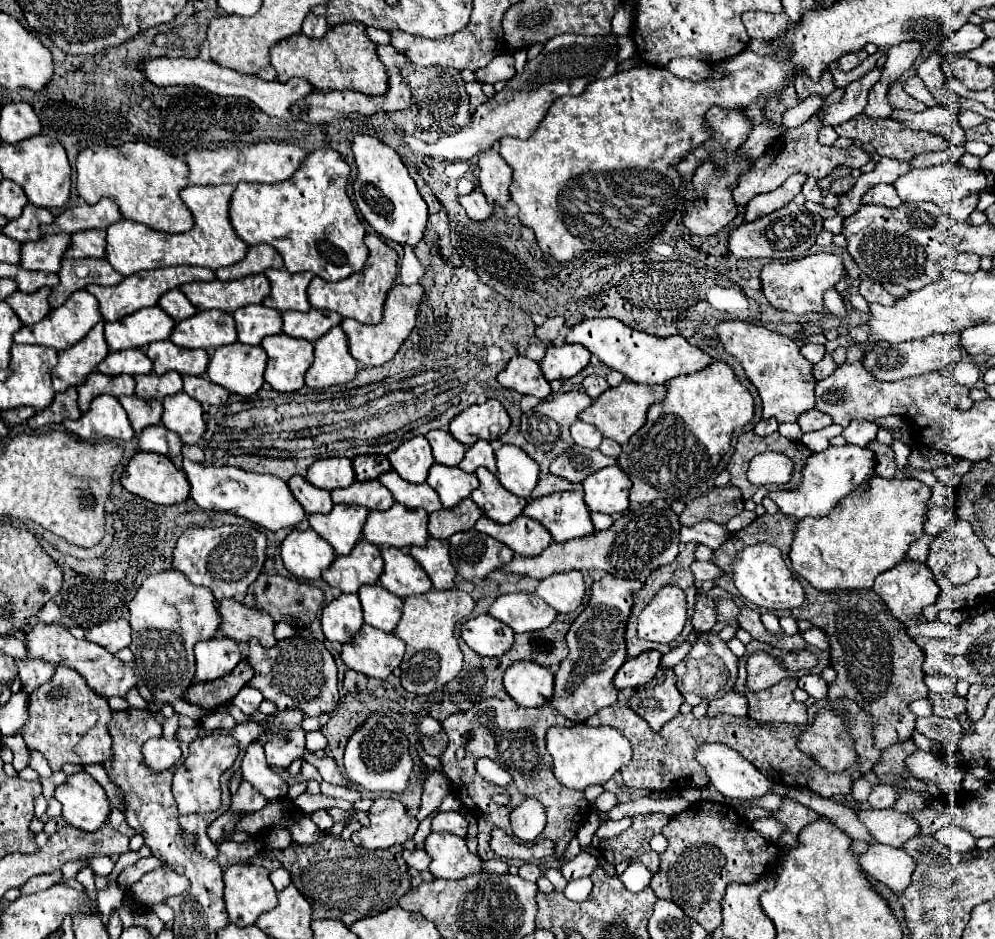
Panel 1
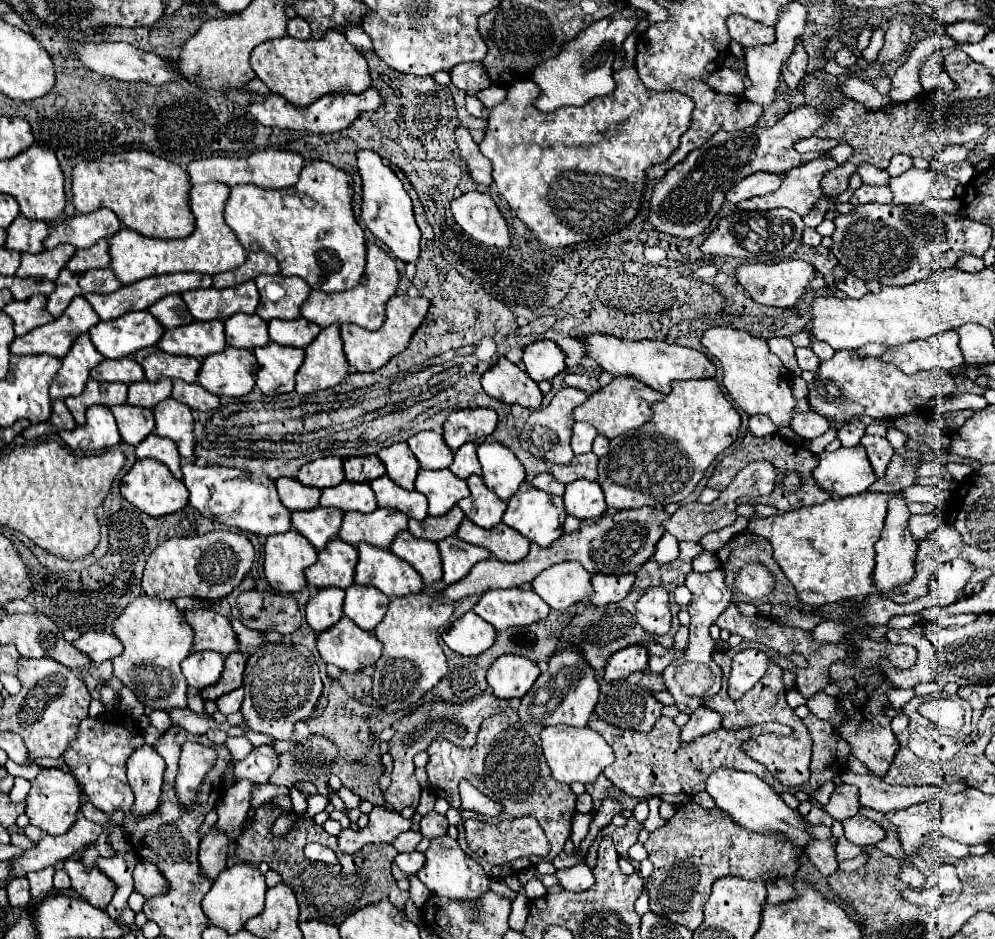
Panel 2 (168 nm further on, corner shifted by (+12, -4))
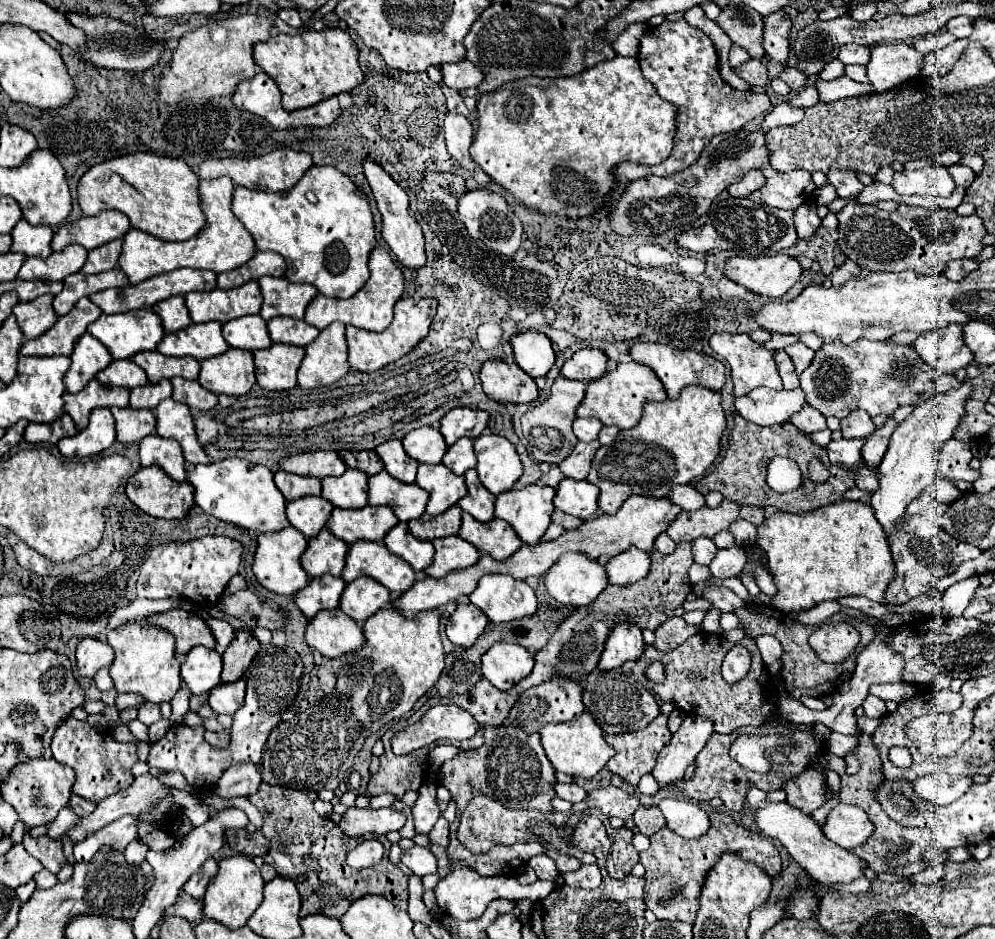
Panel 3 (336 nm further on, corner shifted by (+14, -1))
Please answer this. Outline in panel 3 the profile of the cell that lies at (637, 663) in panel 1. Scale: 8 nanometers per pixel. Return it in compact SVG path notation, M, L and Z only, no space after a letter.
M618 624L604 646L604 652L600 656L598 668L602 670L612 670L622 666L624 662L632 660L636 662L644 652L644 640L642 640L642 630L638 626L622 626Z

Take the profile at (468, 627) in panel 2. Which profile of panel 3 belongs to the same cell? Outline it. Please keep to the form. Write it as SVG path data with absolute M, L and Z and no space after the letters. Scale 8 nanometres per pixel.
M458 604L446 624L446 634L454 646L468 648L484 632L488 618L474 604Z

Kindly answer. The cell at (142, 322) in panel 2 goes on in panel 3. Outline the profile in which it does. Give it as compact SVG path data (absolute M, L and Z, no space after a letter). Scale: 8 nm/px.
M146 308L120 312L120 314L102 314L96 322L92 322L88 326L88 332L94 338L98 338L108 348L112 358L116 358L116 360L118 358L132 358L134 354L144 352L144 350L154 350L164 336L164 328L162 328L160 318L152 310L146 310Z

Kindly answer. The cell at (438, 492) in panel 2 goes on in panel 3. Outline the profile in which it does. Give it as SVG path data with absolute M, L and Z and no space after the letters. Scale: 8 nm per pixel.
M420 464L416 484L430 494L426 512L438 516L466 496L464 476L452 474L444 464Z

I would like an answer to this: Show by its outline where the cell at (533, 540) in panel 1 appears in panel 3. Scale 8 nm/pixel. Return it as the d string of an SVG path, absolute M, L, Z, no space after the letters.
M466 512L462 514L462 526L458 536L474 544L480 552L490 554L494 560L506 560L522 546L522 540L508 522L494 518L492 522L482 524L470 518L470 514Z

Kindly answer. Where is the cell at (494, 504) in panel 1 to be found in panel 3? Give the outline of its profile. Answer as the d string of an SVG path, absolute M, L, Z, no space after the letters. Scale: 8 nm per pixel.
M468 470L464 474L466 478L466 486L468 486L468 494L458 502L458 506L468 512L470 516L474 516L478 522L490 522L494 518L494 502L496 496L492 492L488 492L482 482L478 480L476 470Z

